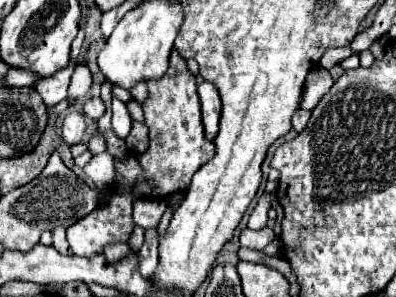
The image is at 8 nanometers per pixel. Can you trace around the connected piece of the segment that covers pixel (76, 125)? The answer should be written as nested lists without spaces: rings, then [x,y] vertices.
[[[70,111],[64,119],[64,125],[62,125],[62,137],[64,137],[64,143],[66,145],[78,145],[84,137],[84,131],[86,131],[86,125],[84,125],[84,115],[78,113],[78,111]]]

